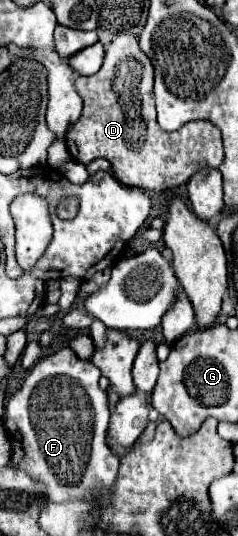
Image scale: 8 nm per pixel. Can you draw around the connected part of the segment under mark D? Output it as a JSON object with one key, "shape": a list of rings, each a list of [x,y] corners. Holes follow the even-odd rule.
{"shape":[[[116,35],[106,49],[104,65],[96,75],[78,77],[76,91],[84,101],[84,111],[78,123],[66,135],[66,145],[74,161],[88,165],[90,161],[104,157],[112,163],[114,175],[128,187],[164,191],[184,185],[200,169],[216,169],[222,159],[222,139],[216,125],[210,121],[192,121],[173,132],[162,131],[156,123],[156,105],[152,95],[154,67],[150,59],[140,51],[134,35]],[[128,59],[142,65],[138,77],[126,75],[124,81],[114,81],[116,69]]]}

